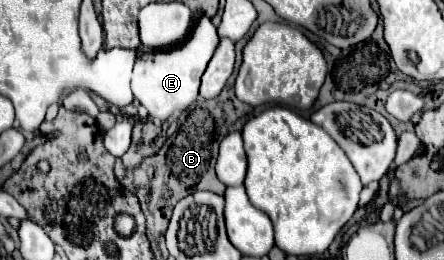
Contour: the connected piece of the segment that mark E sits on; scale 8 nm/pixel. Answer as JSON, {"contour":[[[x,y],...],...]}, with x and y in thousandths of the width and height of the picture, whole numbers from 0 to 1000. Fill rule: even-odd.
{"contour":[[[453,62],[412,177],[390,192],[345,192],[309,215],[295,292],[295,346],[300,369],[313,385],[313,400],[331,415],[340,454],[367,469],[390,431],[417,423],[426,400],[444,385],[453,292],[466,262],[466,238],[480,215],[480,192],[489,185],[489,162],[493,162],[489,108],[475,92],[466,62]]]}

